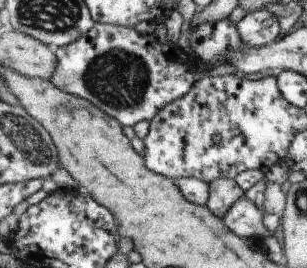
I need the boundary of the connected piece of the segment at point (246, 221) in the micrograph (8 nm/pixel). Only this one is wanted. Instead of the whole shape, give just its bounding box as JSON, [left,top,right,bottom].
[222,195,273,243]

